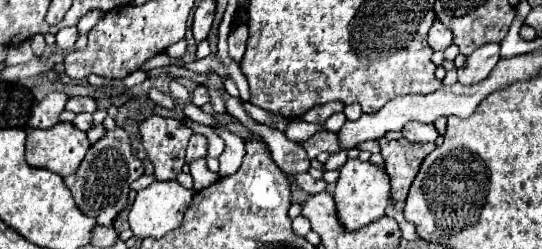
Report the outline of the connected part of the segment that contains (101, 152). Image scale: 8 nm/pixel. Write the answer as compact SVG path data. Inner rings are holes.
M116 128L104 134L96 144L90 146L86 152L80 168L76 174L66 176L64 184L70 188L78 208L86 214L98 220L100 226L112 226L114 220L122 210L128 206L128 192L130 184L144 174L144 164L142 160L132 152L130 138L124 128Z

